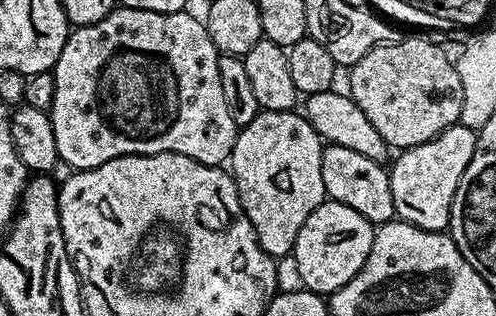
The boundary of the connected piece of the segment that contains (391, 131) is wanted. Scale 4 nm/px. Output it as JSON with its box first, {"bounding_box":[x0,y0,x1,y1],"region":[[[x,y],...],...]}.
{"bounding_box":[351,38,463,151],"region":[[[404,38],[396,42],[382,42],[380,46],[371,48],[369,55],[355,67],[351,93],[353,105],[363,112],[363,117],[379,131],[385,143],[398,151],[427,144],[427,140],[458,125],[463,108],[463,85],[460,84],[454,59],[449,59],[429,38]]]}

